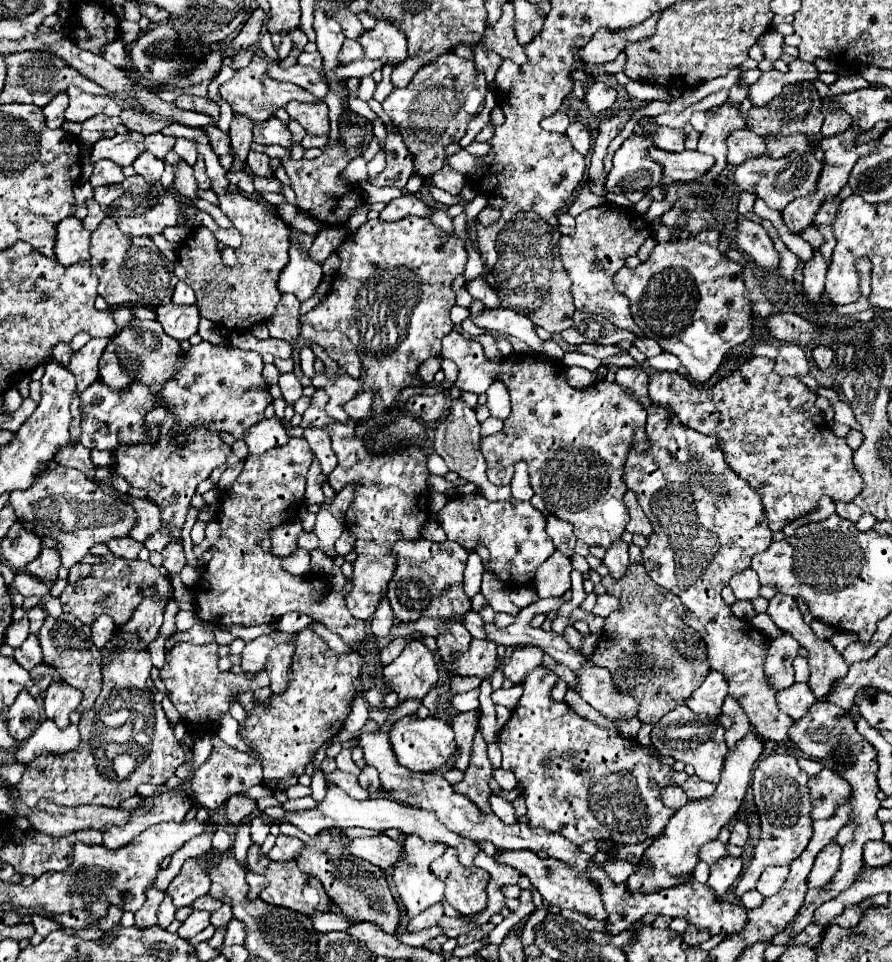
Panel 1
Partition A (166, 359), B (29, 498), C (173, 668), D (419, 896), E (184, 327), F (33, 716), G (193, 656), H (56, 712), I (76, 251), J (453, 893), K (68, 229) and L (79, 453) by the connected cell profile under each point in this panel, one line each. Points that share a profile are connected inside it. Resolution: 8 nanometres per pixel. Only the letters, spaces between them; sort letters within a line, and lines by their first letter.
A
B
C G
D
E
F
H
I K
J
L

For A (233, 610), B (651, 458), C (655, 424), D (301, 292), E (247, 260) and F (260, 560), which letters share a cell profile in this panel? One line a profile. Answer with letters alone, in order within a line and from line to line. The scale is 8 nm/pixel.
A F
B C
D
E

